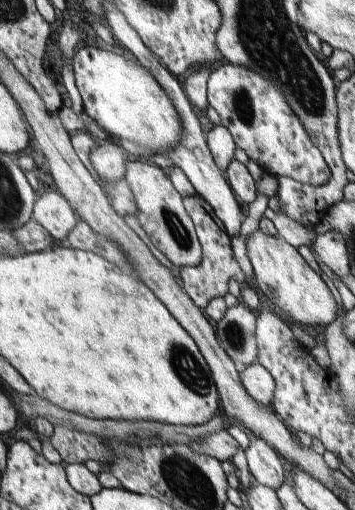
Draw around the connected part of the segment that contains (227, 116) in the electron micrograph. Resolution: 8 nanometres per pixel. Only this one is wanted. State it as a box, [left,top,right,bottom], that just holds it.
[207,64,330,186]

